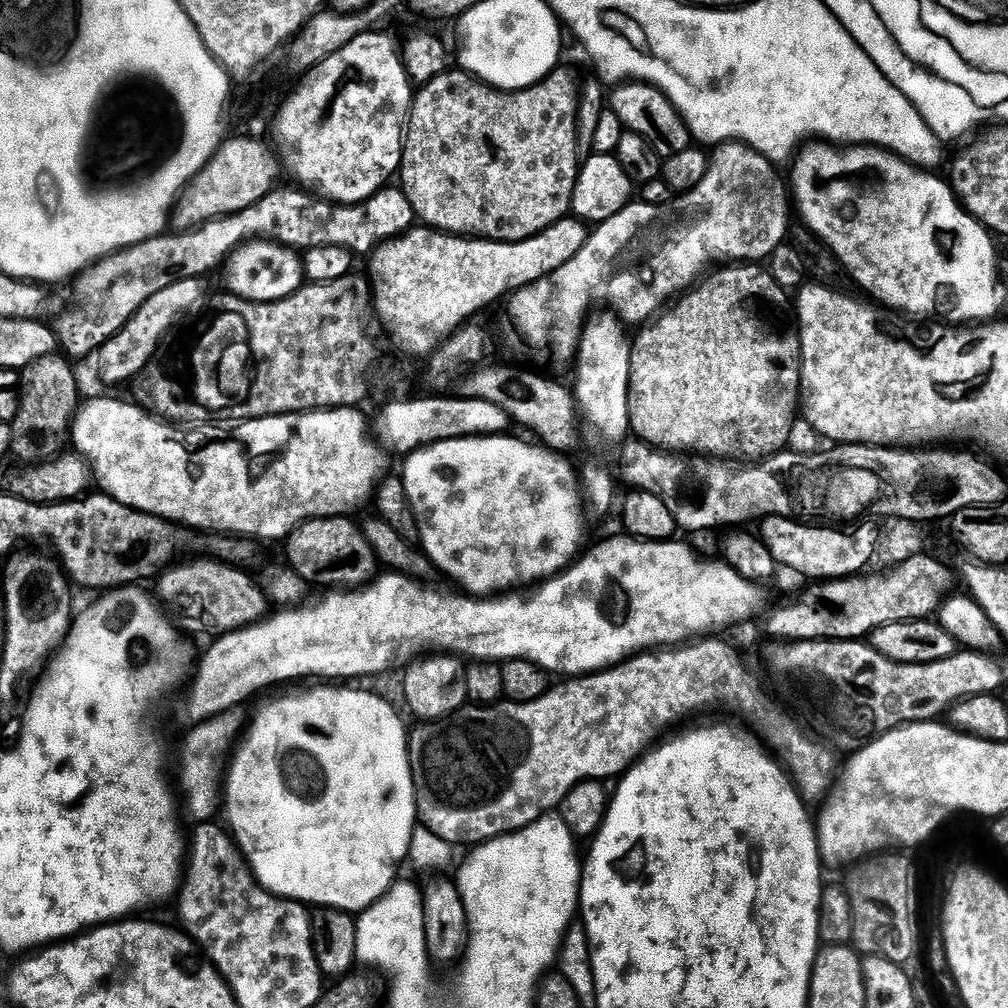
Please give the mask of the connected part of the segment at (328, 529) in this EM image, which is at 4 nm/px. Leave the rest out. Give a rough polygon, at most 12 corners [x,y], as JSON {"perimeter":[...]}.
{"perimeter":[[305,520],[287,563],[309,585],[364,586],[378,561],[361,525]]}

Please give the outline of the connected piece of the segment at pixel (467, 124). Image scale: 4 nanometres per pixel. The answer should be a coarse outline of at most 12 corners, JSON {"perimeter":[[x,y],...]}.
{"perimeter":[[449,70],[399,187],[427,227],[518,242],[572,211],[581,89]]}

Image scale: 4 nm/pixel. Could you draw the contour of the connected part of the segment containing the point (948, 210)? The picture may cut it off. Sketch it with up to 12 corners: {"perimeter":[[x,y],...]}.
{"perimeter":[[812,142],[801,221],[885,309],[1004,304],[993,233],[947,179]]}

